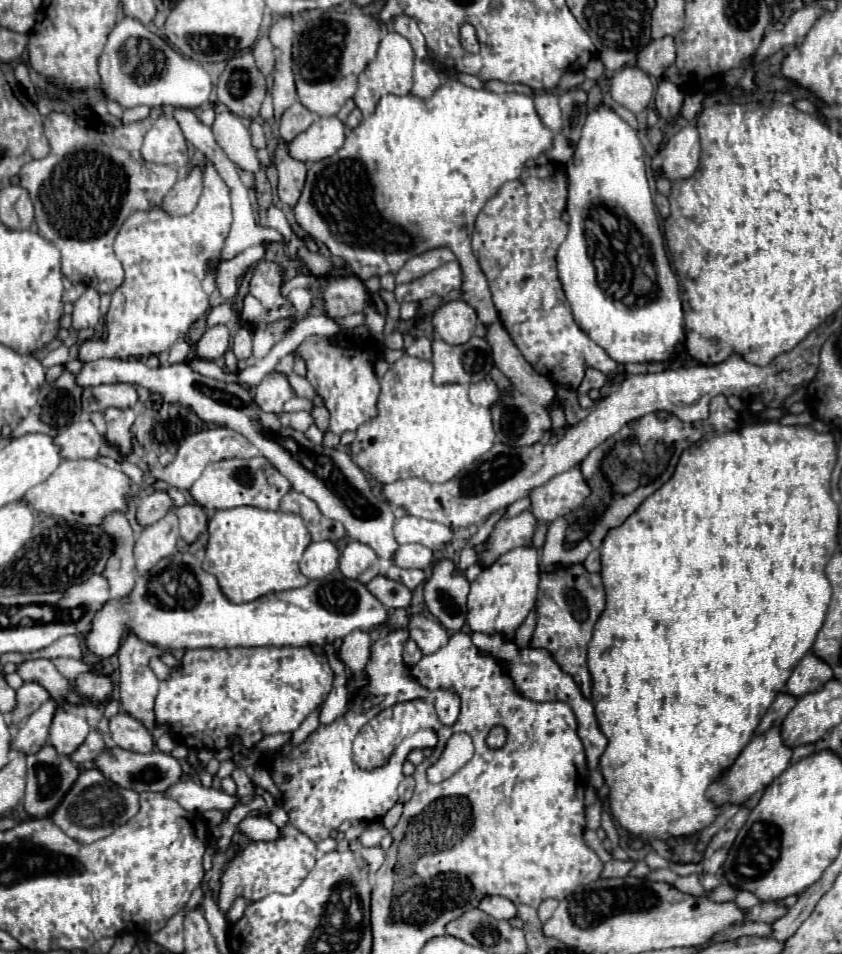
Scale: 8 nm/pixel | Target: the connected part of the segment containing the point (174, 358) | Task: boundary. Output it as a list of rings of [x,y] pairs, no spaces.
[[[178,340],[178,342],[176,342],[174,346],[172,346],[170,354],[168,354],[168,364],[178,364],[178,362],[186,362],[188,354],[190,354],[190,344],[188,344],[186,340]]]

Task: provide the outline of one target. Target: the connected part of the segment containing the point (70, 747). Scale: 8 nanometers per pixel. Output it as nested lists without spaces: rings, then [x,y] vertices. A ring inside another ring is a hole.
[[[58,708],[50,724],[50,744],[62,756],[72,754],[88,734],[88,722],[72,710]]]

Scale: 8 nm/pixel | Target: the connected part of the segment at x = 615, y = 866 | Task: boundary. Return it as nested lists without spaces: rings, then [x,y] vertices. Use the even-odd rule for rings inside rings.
[[[608,860],[602,868],[600,878],[618,878],[618,876],[626,876],[630,872],[630,868],[634,866],[632,860],[628,862],[620,862],[620,860]]]

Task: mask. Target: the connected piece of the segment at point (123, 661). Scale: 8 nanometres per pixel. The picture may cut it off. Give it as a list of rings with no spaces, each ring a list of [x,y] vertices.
[[[128,636],[126,644],[122,644],[122,648],[118,650],[118,662],[120,662],[120,704],[124,706],[124,710],[134,716],[136,720],[140,720],[148,730],[154,728],[154,698],[158,692],[158,684],[160,680],[156,678],[156,674],[152,672],[152,668],[148,666],[152,656],[160,656],[162,650],[154,648],[146,642],[140,642],[136,636]]]

